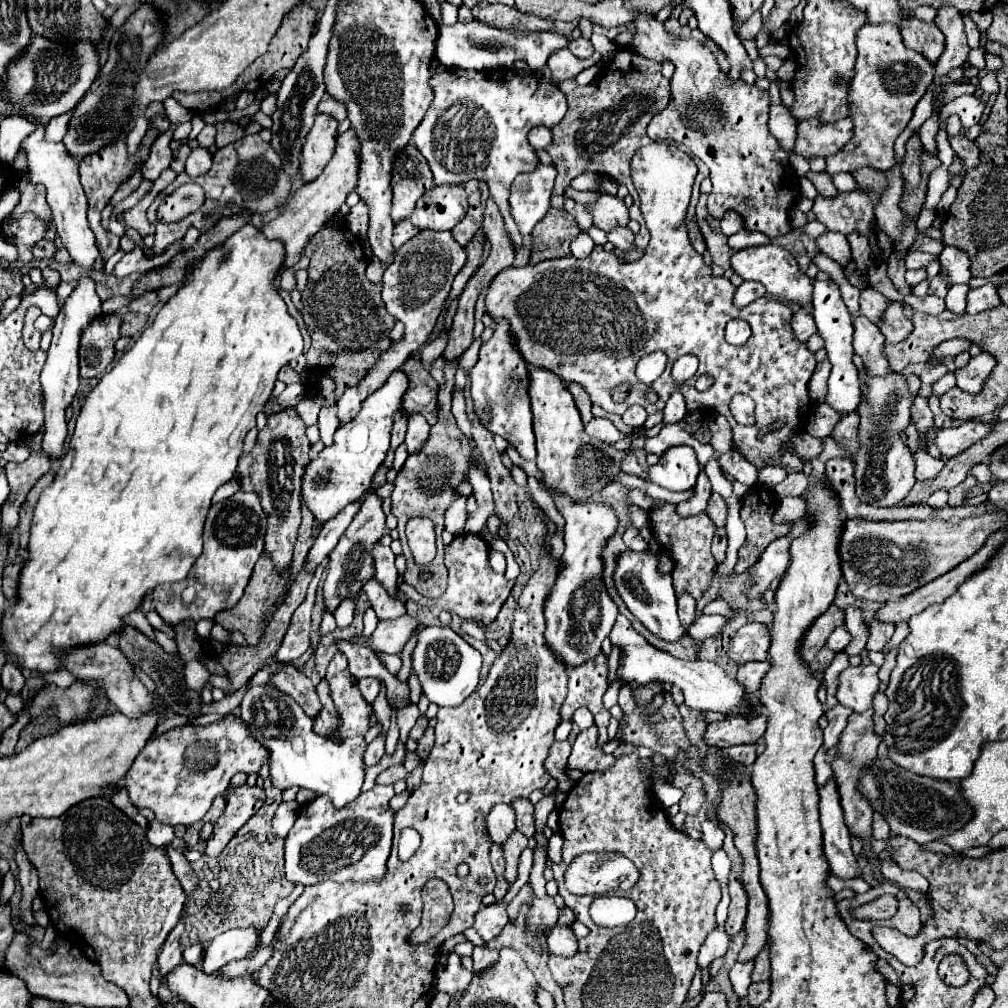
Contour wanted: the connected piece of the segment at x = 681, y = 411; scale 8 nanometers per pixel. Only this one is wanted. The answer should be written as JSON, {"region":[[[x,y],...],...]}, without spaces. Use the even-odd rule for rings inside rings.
{"region":[[[674,392],[670,396],[670,400],[666,402],[666,408],[664,408],[664,424],[672,424],[672,422],[678,422],[686,416],[686,398],[682,392]]]}

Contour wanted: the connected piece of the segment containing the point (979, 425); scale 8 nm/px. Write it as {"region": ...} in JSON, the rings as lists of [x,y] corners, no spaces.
{"region":[[[966,422],[964,426],[954,426],[954,428],[940,428],[938,436],[936,436],[936,446],[940,450],[942,456],[952,458],[954,454],[960,454],[964,450],[968,450],[972,444],[976,444],[978,440],[982,440],[984,436],[988,436],[994,430],[996,422]]]}

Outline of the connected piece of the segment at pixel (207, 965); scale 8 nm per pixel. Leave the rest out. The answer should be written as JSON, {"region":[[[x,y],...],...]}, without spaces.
{"region":[[[254,928],[246,930],[228,930],[216,936],[206,948],[202,956],[202,968],[206,974],[218,972],[222,966],[246,958],[246,954],[258,944],[258,934]]]}

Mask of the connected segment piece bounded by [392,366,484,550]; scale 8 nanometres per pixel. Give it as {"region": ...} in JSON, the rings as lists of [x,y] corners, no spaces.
{"region":[[[454,366],[444,368],[445,383],[444,386],[440,386],[440,398],[438,398],[438,424],[434,424],[430,428],[430,440],[420,450],[420,454],[408,456],[408,460],[404,462],[404,466],[398,472],[398,478],[394,482],[392,514],[398,518],[398,532],[400,532],[402,544],[404,544],[406,522],[412,518],[428,518],[434,522],[434,530],[436,530],[436,538],[438,538],[436,540],[438,550],[444,550],[440,534],[444,530],[444,512],[450,506],[450,502],[456,498],[454,488],[466,480],[470,460],[478,460],[480,466],[484,466],[478,450],[472,450],[470,440],[460,432],[460,428],[456,426],[456,420],[452,416],[451,393],[455,385],[455,373]]]}

